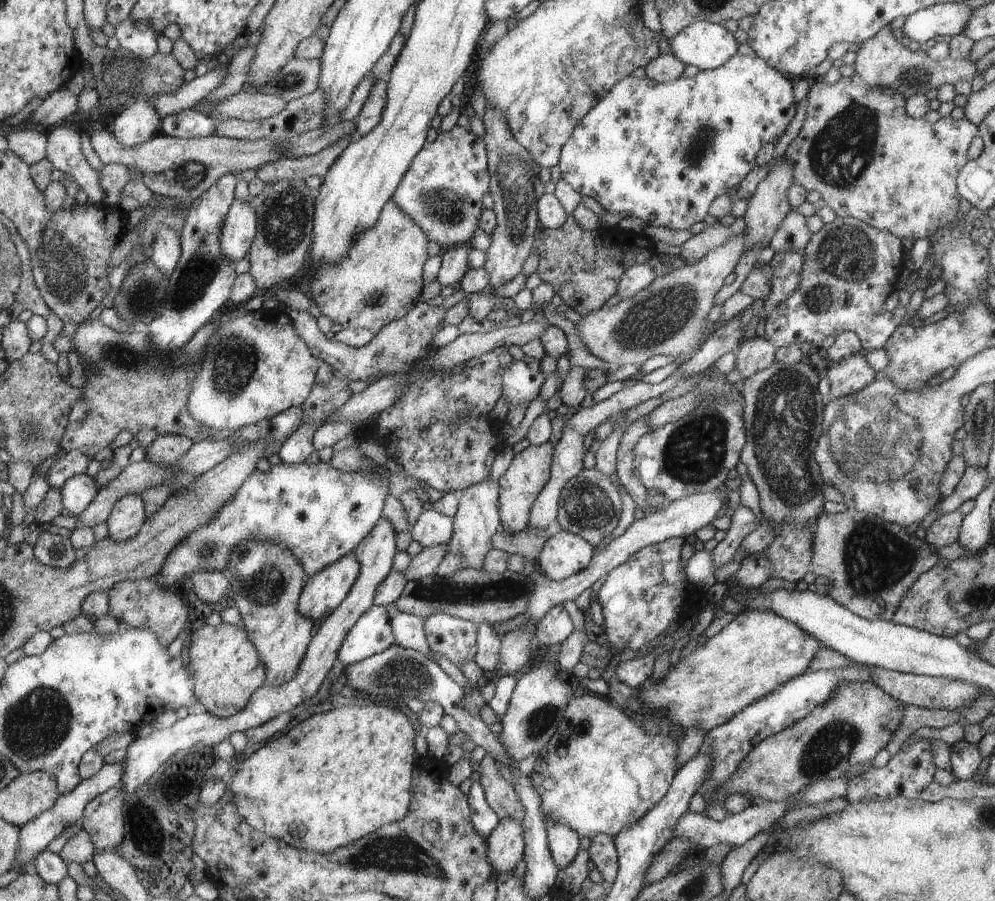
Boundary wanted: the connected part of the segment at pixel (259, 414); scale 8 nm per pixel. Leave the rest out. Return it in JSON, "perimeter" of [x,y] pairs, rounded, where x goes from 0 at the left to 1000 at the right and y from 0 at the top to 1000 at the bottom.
{"perimeter":[[[264,342],[249,347],[245,345],[245,351],[221,360],[219,368],[215,368],[213,377],[209,380],[203,411],[193,426],[189,453],[201,471],[216,478],[248,474],[261,466],[272,465],[290,453],[304,451],[316,431],[318,413],[323,404],[324,401],[313,391],[309,378],[301,372],[295,356],[287,346]]]}

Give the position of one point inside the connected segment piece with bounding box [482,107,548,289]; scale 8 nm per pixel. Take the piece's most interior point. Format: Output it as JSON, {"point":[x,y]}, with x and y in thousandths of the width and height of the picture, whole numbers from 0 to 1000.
{"point":[519,205]}

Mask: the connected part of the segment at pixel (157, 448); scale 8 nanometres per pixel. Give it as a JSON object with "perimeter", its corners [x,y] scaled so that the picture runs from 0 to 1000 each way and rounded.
{"perimeter":[[[174,482],[161,484],[149,499],[146,499],[147,508],[159,517],[171,519],[193,497],[195,492],[194,488],[186,484]]]}

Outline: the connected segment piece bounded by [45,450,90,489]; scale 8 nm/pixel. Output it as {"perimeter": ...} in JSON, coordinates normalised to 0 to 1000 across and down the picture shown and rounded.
{"perimeter":[[[71,499],[64,504],[60,511],[53,513],[45,527],[45,532],[51,541],[61,543],[68,532],[86,525],[89,512],[90,508],[82,502]]]}

